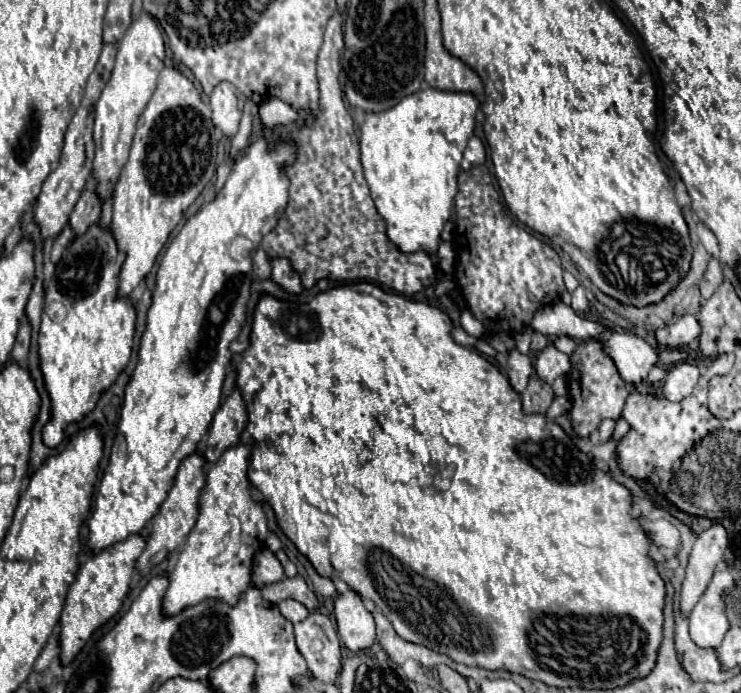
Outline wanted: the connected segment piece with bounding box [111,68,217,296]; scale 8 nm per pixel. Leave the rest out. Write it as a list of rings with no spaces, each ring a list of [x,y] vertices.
[[[163,68],[159,84],[145,112],[139,116],[129,160],[113,196],[111,232],[125,252],[119,272],[119,294],[129,296],[151,272],[171,230],[197,200],[215,174],[217,138],[211,108],[201,102],[197,88],[175,68]]]

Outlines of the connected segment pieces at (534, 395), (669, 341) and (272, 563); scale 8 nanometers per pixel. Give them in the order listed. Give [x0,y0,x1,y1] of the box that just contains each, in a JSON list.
[[521,378,555,414],[655,314,701,348],[253,548,285,588]]

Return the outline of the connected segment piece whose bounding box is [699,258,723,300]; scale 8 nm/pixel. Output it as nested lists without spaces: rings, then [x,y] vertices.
[[[713,258],[713,260],[709,262],[709,266],[707,266],[707,270],[705,270],[705,276],[703,276],[701,284],[699,284],[701,296],[707,300],[707,298],[709,298],[709,296],[719,288],[721,282],[723,282],[723,272],[721,272],[719,262]]]

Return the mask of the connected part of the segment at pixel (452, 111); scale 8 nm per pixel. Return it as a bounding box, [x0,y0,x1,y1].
[359,88,477,252]

